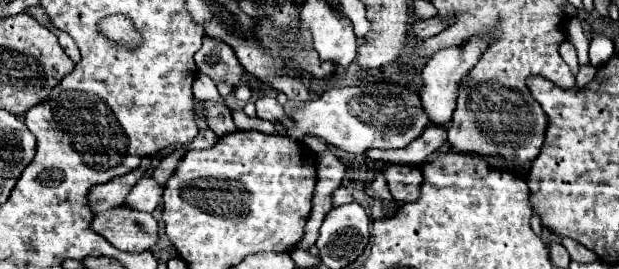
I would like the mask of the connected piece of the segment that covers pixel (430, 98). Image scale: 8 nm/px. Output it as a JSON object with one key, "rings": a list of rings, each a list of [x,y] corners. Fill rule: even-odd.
{"rings":[[[485,34],[485,38],[473,38],[473,42],[465,42],[465,46],[453,46],[453,48],[439,50],[437,54],[433,54],[433,58],[429,58],[429,62],[425,64],[425,68],[421,72],[421,78],[423,78],[421,100],[423,100],[423,108],[429,114],[433,124],[445,126],[451,120],[451,114],[453,114],[455,102],[457,102],[457,90],[459,90],[463,78],[469,74],[469,70],[473,70],[475,62],[485,52],[485,46],[489,46],[489,42],[491,42],[491,34]]]}

